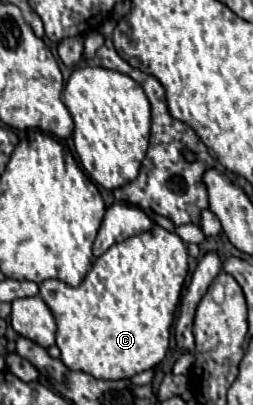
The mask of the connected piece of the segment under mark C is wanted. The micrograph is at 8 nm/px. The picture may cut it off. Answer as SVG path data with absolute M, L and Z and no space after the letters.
M154 225L150 231L114 243L104 255L95 258L92 269L78 287L70 287L58 279L42 281L40 297L56 319L56 345L60 347L64 365L74 371L90 373L96 379L130 379L136 373L156 367L168 351L170 325L186 275L188 249L184 241L176 233Z

